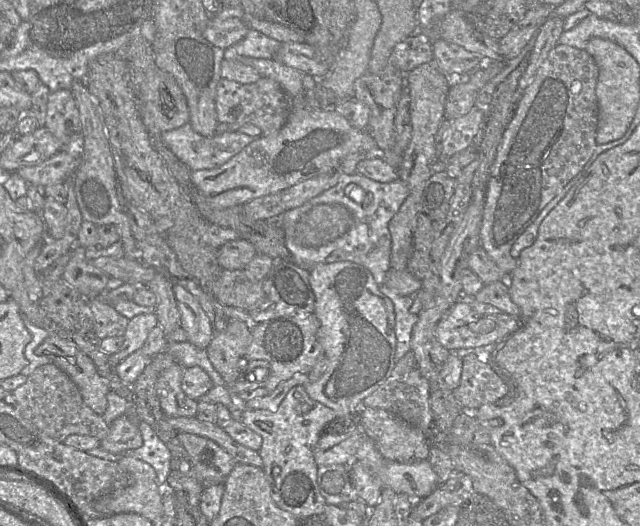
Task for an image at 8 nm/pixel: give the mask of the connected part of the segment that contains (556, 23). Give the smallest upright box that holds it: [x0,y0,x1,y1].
[519,16,564,96]

